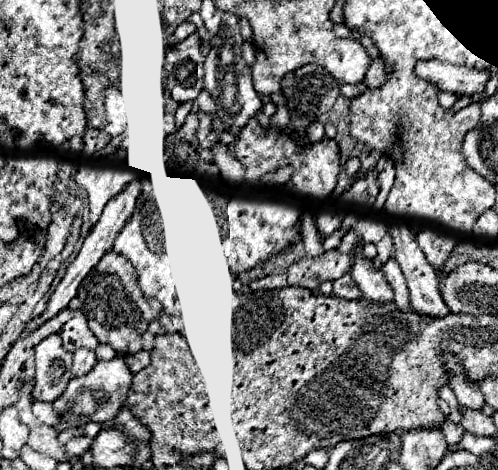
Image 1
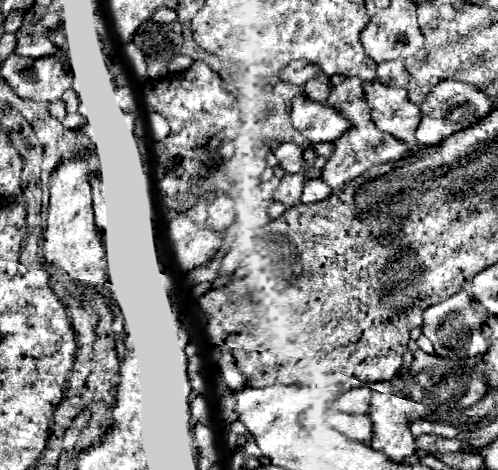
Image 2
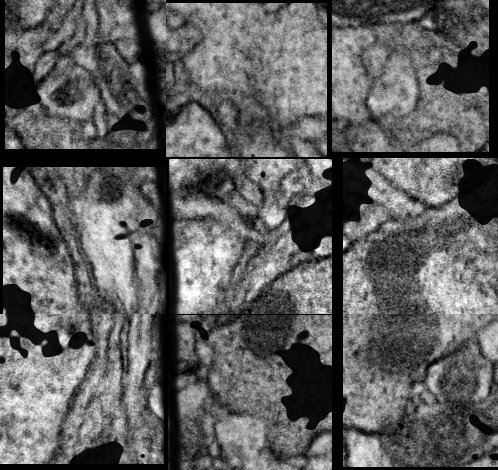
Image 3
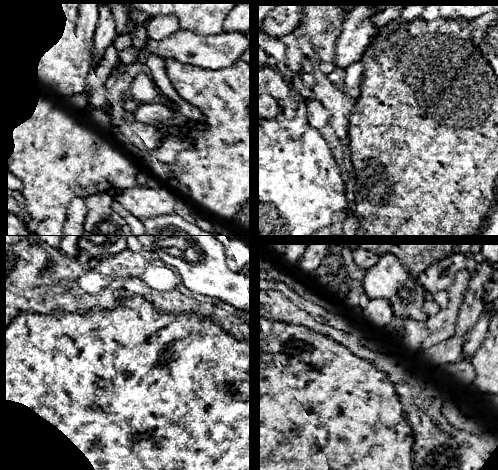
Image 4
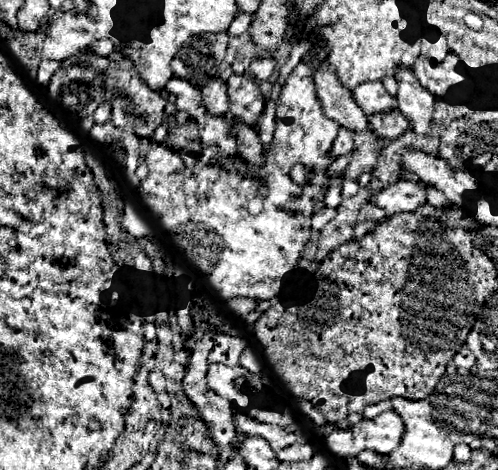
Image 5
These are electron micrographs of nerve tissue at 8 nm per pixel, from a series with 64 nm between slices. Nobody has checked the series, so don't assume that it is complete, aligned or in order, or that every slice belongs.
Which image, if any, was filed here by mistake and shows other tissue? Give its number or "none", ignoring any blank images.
none

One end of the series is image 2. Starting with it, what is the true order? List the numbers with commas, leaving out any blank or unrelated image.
2, 3, 1, 5, 4

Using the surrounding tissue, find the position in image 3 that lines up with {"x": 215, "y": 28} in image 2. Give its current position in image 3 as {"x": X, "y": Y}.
{"x": 205, "y": 67}

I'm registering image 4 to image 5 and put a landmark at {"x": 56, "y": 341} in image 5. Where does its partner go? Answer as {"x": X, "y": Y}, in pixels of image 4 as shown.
{"x": 298, "y": 441}

